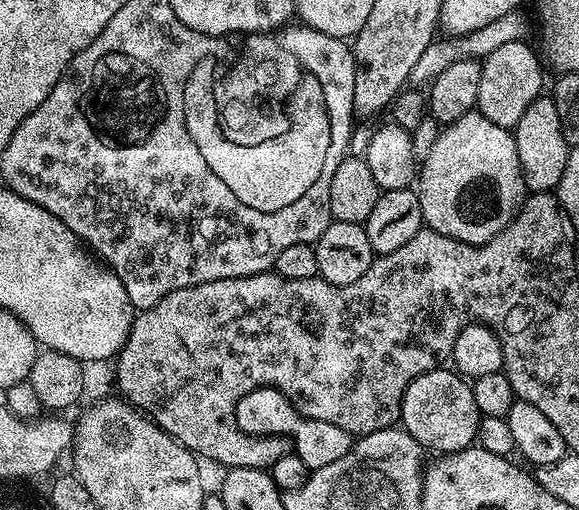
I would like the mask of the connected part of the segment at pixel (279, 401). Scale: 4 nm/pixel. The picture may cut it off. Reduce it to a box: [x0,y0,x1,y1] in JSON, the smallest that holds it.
[251,388,355,469]

